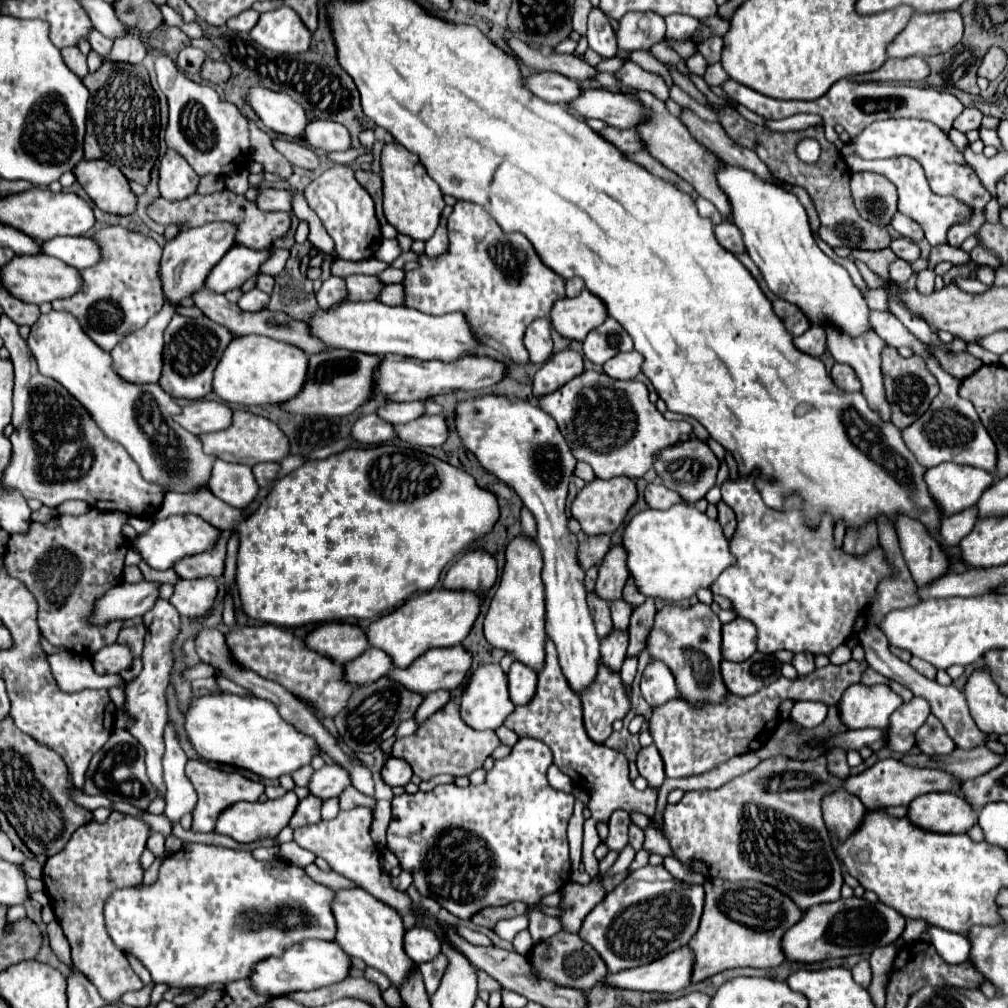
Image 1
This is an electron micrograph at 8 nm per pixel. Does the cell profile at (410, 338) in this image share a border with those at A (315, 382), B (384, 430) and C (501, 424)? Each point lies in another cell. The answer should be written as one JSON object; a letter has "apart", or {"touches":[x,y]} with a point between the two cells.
{"A":{"touches":[355,351]},"B":"apart","C":"apart"}

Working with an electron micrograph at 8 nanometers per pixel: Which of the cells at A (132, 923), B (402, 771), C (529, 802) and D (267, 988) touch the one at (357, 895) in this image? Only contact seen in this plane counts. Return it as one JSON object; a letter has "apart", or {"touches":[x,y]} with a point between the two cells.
{"A":{"touches":[333,915]},"B":"apart","C":"apart","D":{"touches":[342,948]}}

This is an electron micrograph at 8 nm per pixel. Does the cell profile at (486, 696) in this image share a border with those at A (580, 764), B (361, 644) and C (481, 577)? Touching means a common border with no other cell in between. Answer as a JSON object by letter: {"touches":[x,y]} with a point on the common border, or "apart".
{"A":{"touches":[508,715]},"B":"apart","C":"apart"}

